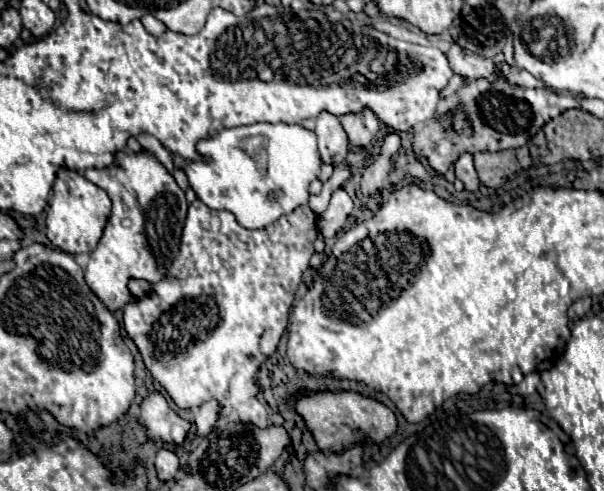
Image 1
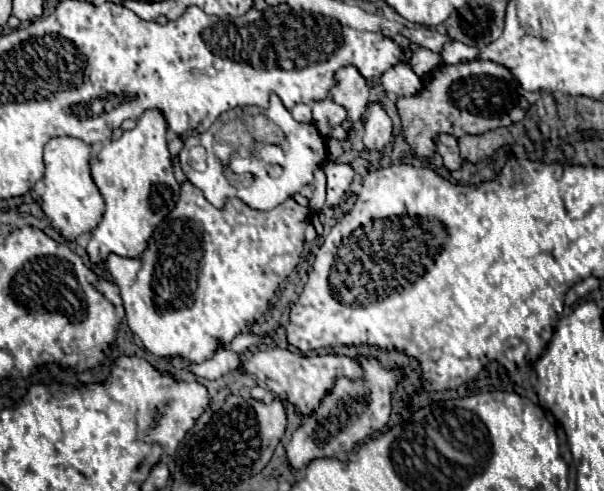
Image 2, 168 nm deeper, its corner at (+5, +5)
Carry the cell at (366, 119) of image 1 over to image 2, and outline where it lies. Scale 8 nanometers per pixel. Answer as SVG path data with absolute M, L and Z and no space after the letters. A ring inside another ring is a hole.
M355 66L339 68L335 72L335 86L331 88L331 98L347 108L351 122L359 122L365 116L369 102L367 80L359 74Z

